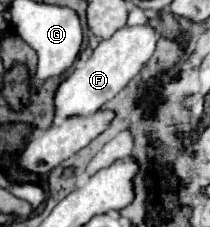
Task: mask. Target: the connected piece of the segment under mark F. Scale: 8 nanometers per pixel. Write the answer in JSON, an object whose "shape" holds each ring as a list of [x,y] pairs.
{"shape":[[[136,25],[136,27],[122,27],[110,39],[100,41],[98,47],[92,51],[88,61],[78,63],[74,73],[60,83],[56,93],[56,115],[70,117],[70,115],[92,115],[104,103],[108,103],[114,95],[118,95],[132,77],[140,73],[140,69],[148,63],[156,49],[158,33],[150,25]]]}

